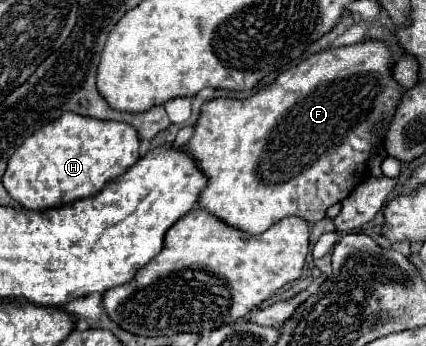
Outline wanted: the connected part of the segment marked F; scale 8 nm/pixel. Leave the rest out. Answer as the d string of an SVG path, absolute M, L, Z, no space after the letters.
M362 41L362 43L356 43L356 45L350 45L350 47L338 47L338 49L326 49L326 51L320 51L316 55L310 55L308 59L300 61L296 67L290 67L286 71L282 71L272 85L260 89L258 93L246 97L246 99L230 99L230 97L220 97L220 99L212 99L212 101L206 101L202 105L202 111L200 111L200 117L194 125L194 135L190 137L190 141L184 145L184 151L196 161L198 169L202 169L202 173L206 175L208 183L204 187L204 191L200 193L198 197L198 205L200 209L212 213L214 217L218 217L220 221L226 221L228 225L232 225L234 229L240 229L240 231L246 231L250 235L260 235L264 233L266 229L270 229L274 223L278 223L280 219L284 217L290 217L290 215L296 215L296 217L302 217L304 221L308 223L316 223L316 221L322 221L326 217L326 211L330 205L334 203L340 203L342 199L346 199L346 195L362 181L368 177L368 157L372 153L372 143L374 143L374 129L376 125L380 125L380 137L386 135L386 129L388 129L388 123L392 121L394 117L394 109L396 105L400 103L404 91L402 87L394 81L392 77L392 71L390 71L390 51L384 43L380 41Z

